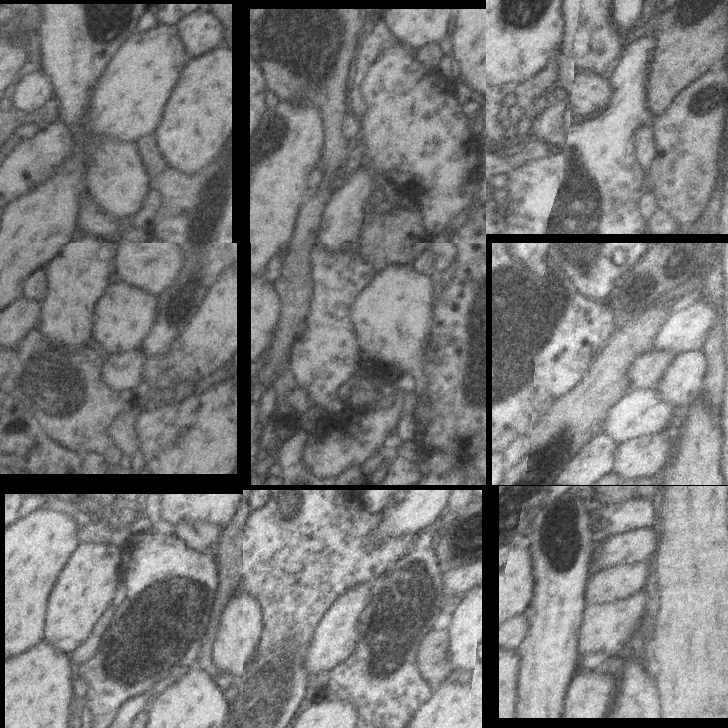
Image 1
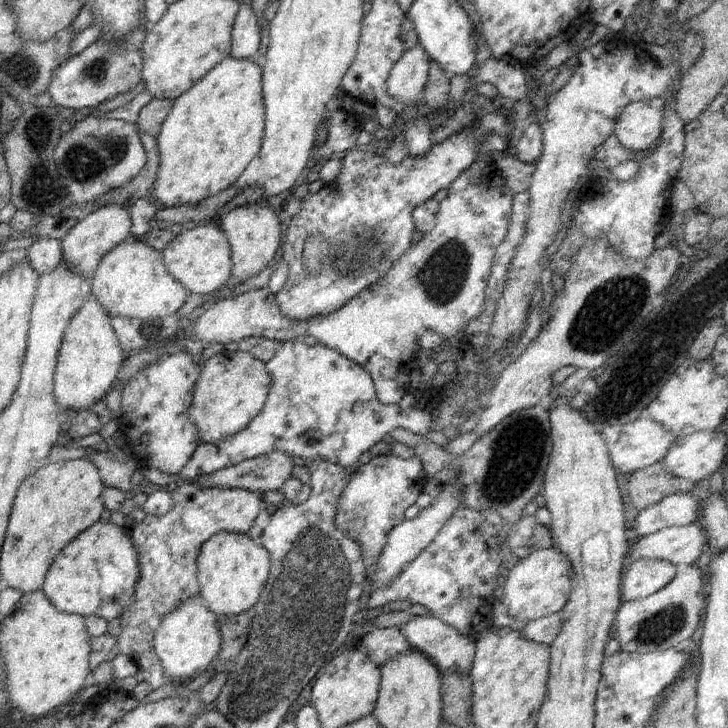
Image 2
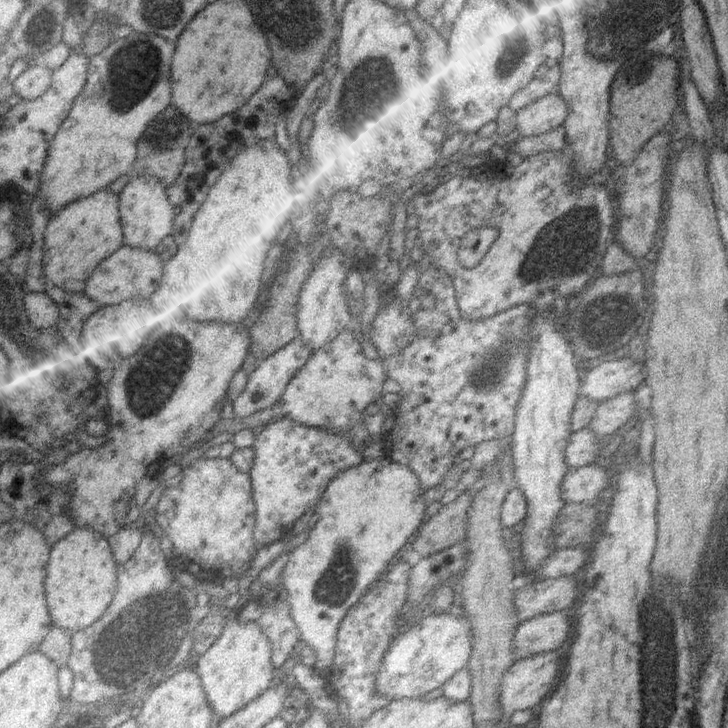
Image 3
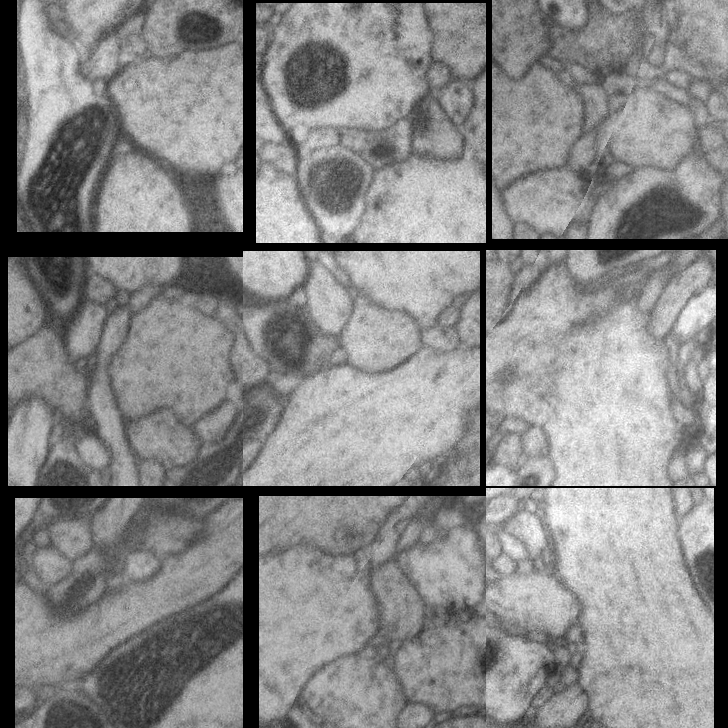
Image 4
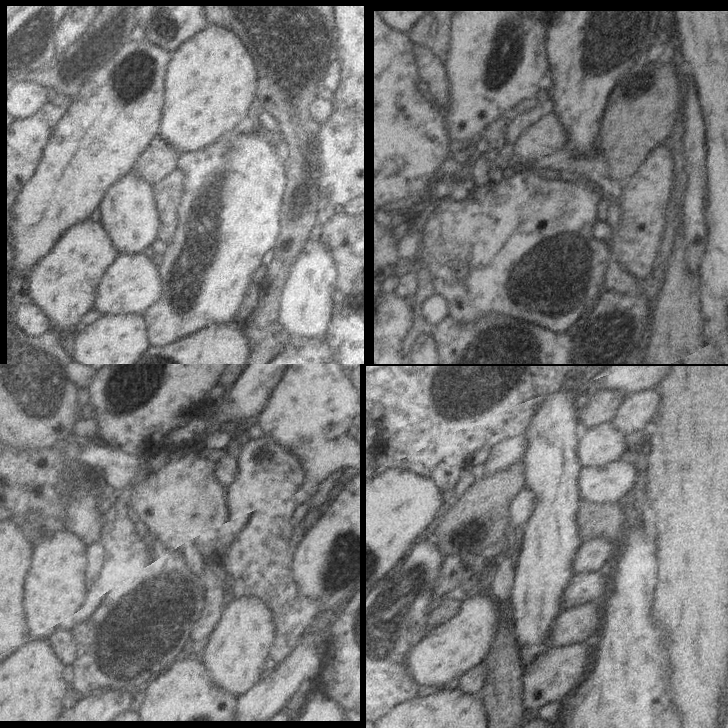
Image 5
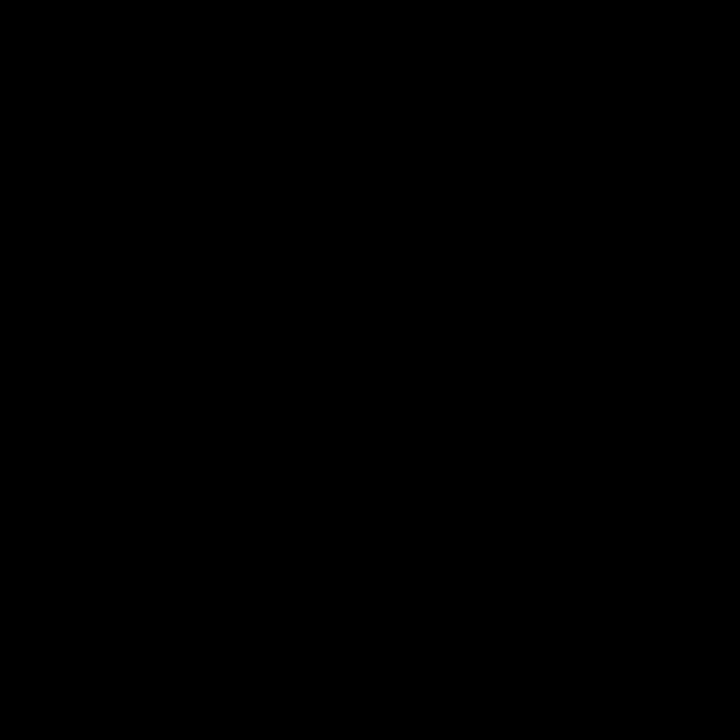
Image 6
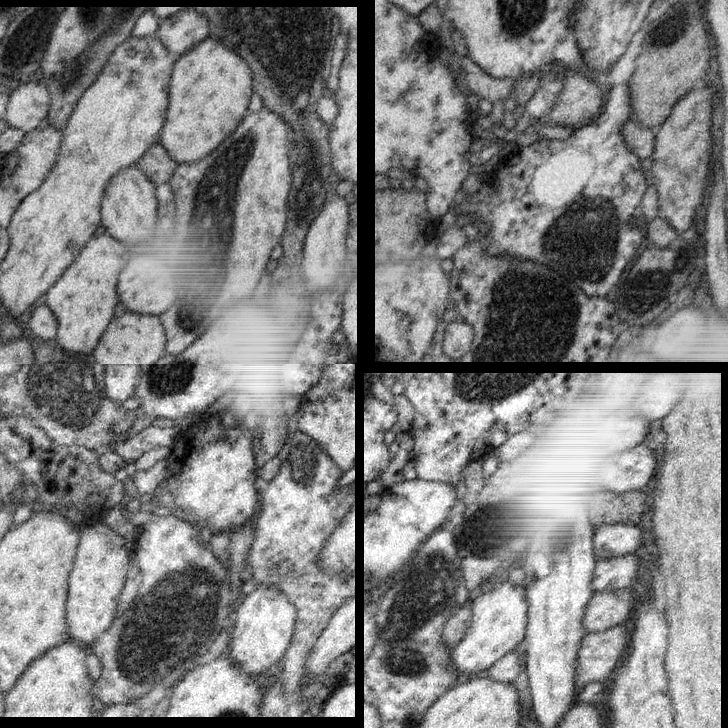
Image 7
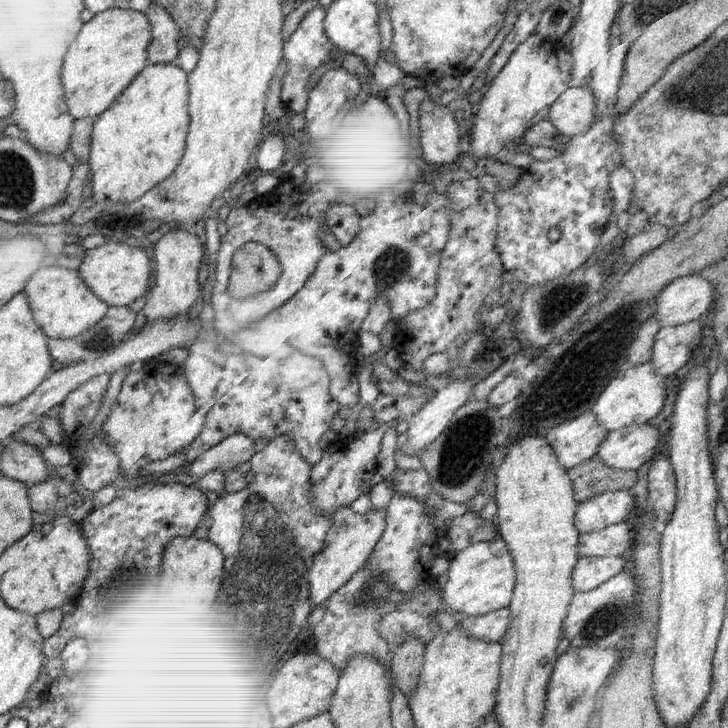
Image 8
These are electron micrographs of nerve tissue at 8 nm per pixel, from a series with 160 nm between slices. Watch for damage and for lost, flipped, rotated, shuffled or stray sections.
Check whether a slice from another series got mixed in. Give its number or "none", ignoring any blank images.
4

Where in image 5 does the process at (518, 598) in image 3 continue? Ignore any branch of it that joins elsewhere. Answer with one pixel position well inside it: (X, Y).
(587, 588)

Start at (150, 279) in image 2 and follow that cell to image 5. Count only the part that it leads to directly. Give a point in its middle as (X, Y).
(111, 346)

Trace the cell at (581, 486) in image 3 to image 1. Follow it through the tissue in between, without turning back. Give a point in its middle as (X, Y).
(639, 458)

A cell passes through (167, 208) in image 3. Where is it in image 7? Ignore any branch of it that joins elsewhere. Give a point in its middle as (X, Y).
(130, 209)

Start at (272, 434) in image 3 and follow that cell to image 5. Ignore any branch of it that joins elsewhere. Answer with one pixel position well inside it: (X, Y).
(270, 478)

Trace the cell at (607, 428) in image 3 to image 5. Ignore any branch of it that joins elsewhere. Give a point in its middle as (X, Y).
(639, 409)

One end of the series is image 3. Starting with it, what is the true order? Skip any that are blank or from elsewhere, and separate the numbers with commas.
3, 5, 7, 1, 8, 2

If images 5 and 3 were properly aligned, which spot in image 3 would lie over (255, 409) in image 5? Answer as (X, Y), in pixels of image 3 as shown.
(282, 399)

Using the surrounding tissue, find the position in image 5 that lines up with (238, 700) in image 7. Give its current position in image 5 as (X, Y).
(216, 694)

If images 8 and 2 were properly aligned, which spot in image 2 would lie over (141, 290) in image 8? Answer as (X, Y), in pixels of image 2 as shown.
(212, 278)

